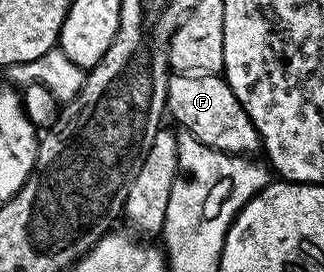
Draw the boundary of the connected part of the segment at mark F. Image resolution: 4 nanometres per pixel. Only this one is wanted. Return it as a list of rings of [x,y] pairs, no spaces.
[[[175,73],[167,81],[167,111],[183,126],[182,130],[188,135],[197,137],[214,151],[224,151],[226,155],[250,156],[251,151],[258,152],[261,144],[257,129],[249,121],[245,109],[237,101],[233,89],[227,80],[215,73]]]

